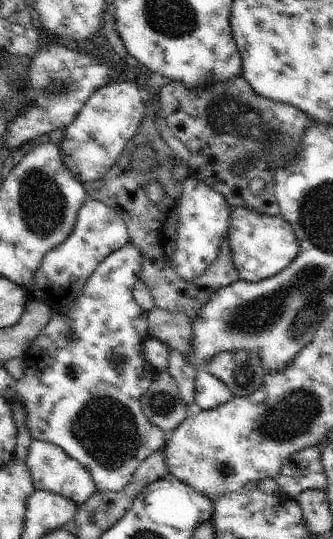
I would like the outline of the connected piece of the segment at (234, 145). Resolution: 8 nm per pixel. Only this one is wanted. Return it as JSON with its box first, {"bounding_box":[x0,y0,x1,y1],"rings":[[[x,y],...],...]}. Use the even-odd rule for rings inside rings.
{"bounding_box":[160,76,312,214],"rings":[[[244,76],[228,78],[224,84],[210,84],[204,90],[188,90],[182,82],[170,82],[160,89],[160,108],[172,134],[190,151],[190,176],[221,192],[233,208],[244,204],[258,214],[281,214],[274,196],[274,170],[298,158],[300,138],[312,124],[306,113],[292,104],[274,102],[256,94]],[[252,156],[258,156],[258,160],[254,160],[244,174],[236,176],[232,172],[236,160]],[[256,177],[265,182],[264,192],[258,196],[250,191],[250,182]]]}

